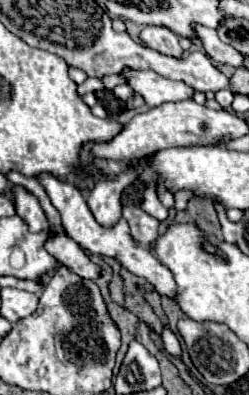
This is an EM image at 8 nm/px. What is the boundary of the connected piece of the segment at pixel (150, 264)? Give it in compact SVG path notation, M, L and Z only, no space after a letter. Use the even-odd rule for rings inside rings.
M40 173L36 175L36 179L42 183L42 187L46 189L52 205L58 209L60 217L62 217L62 225L66 229L66 233L86 251L90 253L98 253L98 255L106 255L106 257L116 257L116 261L120 265L124 265L130 273L134 275L140 275L144 277L146 281L150 281L154 285L154 289L168 297L168 299L176 299L176 283L174 283L174 277L170 273L170 269L166 269L154 255L148 247L142 247L138 245L132 237L130 237L130 231L128 231L128 221L123 217L118 221L118 225L114 229L106 229L102 225L96 223L96 219L92 217L80 189L76 185L72 185L70 181L60 181L58 177L54 177L52 173Z

